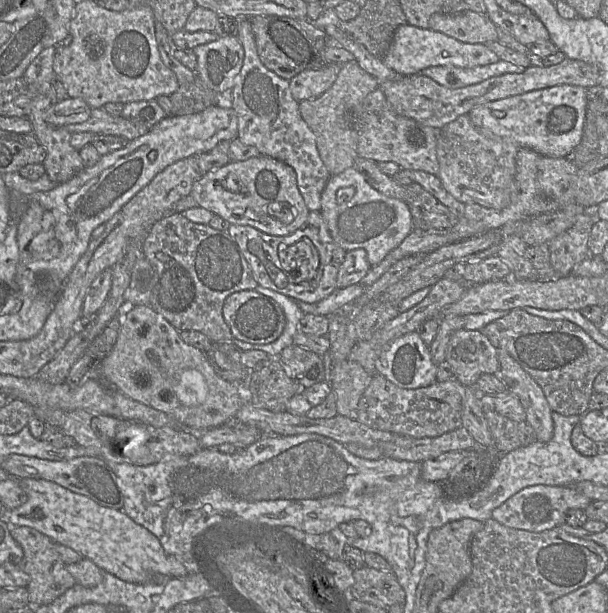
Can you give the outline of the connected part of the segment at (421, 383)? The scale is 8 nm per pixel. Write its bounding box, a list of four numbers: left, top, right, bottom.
[375,331,438,389]

